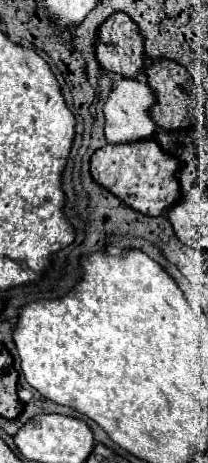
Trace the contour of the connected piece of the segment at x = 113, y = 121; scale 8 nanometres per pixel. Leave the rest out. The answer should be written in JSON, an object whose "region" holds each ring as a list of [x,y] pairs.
{"region":[[[120,79],[114,81],[114,89],[104,105],[104,115],[106,115],[106,139],[112,145],[120,145],[120,143],[136,143],[136,141],[146,141],[152,139],[156,133],[156,123],[150,117],[150,109],[156,105],[156,95],[154,91],[148,87],[148,83],[144,79],[138,81],[130,81],[130,79]]]}

